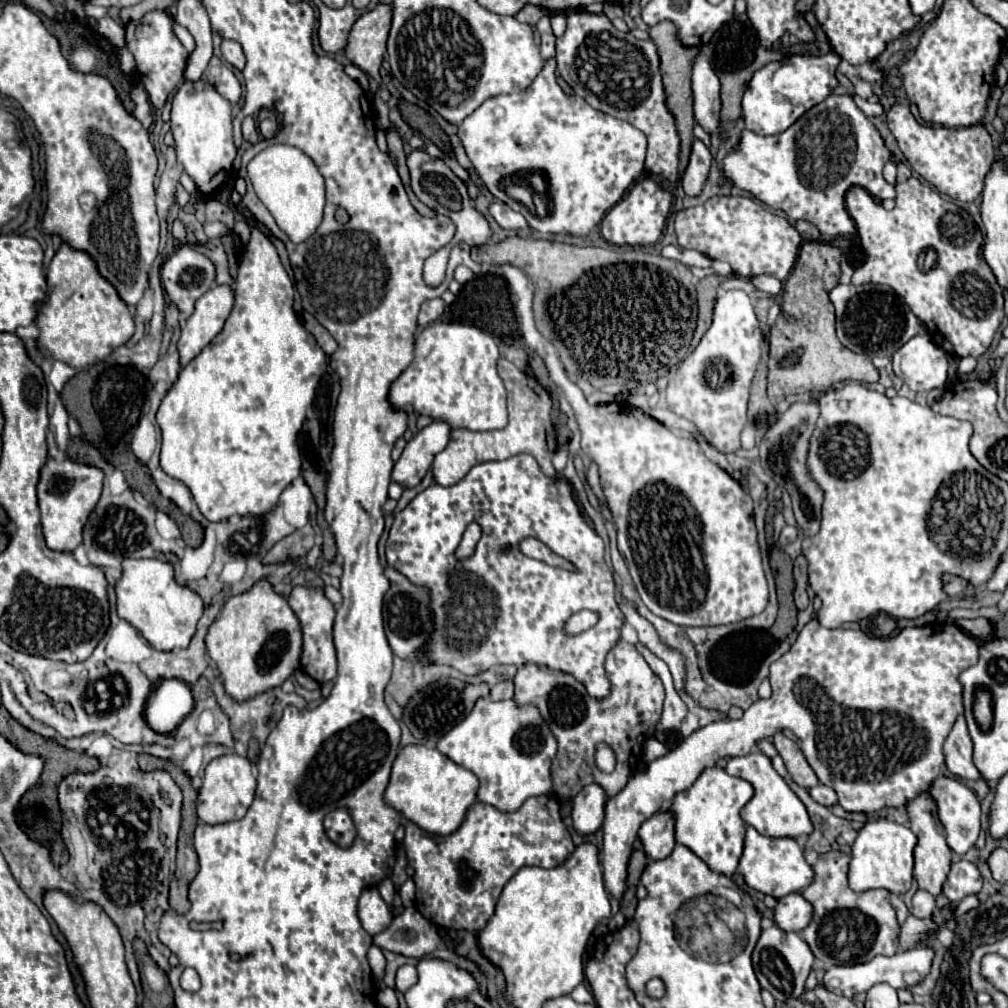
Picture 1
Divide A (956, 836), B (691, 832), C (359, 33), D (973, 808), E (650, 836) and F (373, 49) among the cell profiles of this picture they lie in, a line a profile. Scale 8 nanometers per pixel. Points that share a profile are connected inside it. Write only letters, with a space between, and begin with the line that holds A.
A D
B
C F
E

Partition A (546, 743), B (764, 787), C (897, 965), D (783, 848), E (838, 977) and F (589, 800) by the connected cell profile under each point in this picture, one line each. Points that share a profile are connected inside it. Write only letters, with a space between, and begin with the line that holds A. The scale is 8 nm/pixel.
A
B
C E
D
F

